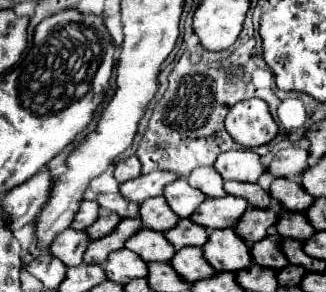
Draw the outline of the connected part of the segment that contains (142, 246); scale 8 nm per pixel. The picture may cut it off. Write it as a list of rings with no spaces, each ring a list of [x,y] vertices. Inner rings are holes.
[[[142,229],[136,235],[132,235],[126,241],[126,249],[138,253],[146,263],[150,263],[150,261],[168,263],[172,259],[172,255],[176,253],[172,243],[168,243],[168,239],[162,233],[150,231],[150,229]]]

